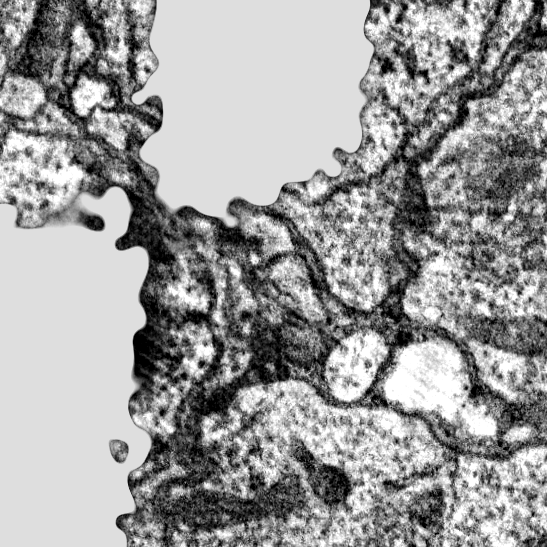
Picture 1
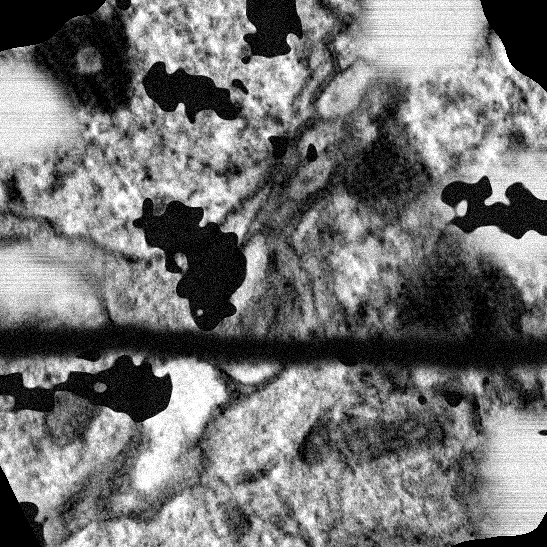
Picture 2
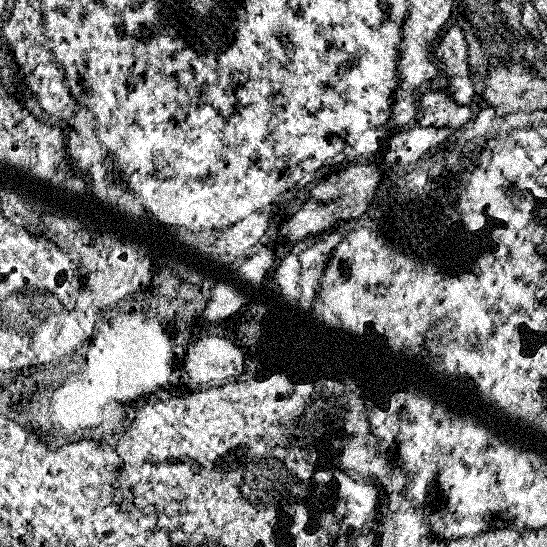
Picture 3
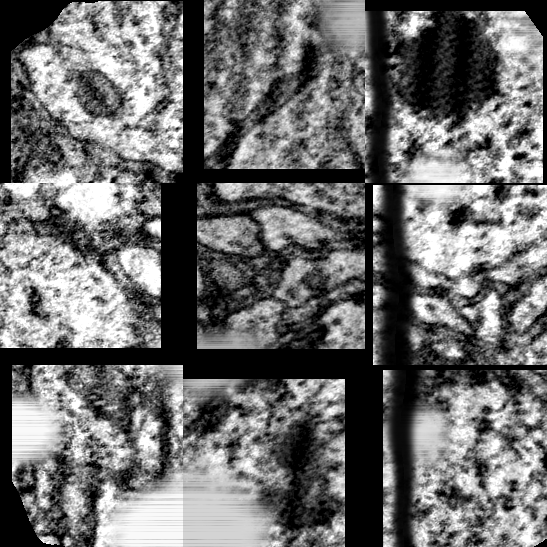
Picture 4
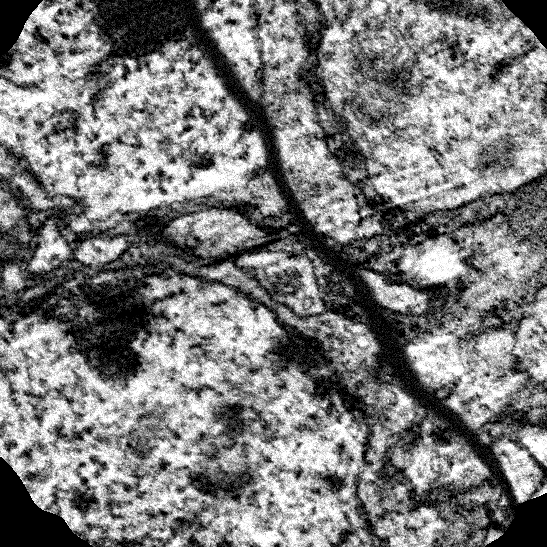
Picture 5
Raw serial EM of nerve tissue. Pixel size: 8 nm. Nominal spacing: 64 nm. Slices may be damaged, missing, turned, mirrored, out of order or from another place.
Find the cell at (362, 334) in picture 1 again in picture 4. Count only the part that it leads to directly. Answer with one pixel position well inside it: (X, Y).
(141, 263)

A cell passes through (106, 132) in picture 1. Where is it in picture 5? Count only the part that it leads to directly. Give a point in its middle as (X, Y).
(98, 251)

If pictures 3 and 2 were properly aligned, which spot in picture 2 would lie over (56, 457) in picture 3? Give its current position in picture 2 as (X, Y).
(160, 526)

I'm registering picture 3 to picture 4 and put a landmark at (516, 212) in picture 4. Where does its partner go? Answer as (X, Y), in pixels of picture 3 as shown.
(357, 43)

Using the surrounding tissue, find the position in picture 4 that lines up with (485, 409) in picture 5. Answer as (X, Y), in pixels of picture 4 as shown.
(3, 323)

